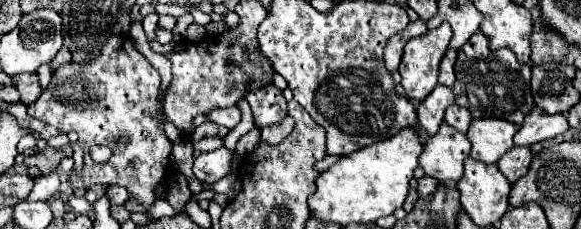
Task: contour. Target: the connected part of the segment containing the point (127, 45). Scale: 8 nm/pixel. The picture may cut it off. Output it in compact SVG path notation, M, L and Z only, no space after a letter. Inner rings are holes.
M111 36L109 40L107 40L107 44L103 46L103 50L89 62L89 64L73 64L73 62L69 62L69 64L63 64L63 66L59 66L55 72L53 72L53 78L51 78L51 82L49 82L49 86L47 86L47 90L43 90L41 92L41 96L33 102L33 104L29 104L27 106L27 112L29 112L29 116L33 116L33 118L37 118L37 120L43 120L45 124L51 124L51 126L55 126L55 128L59 128L61 132L77 132L79 134L79 146L83 148L83 152L85 152L85 168L83 168L83 172L81 174L71 174L71 188L83 188L83 190L87 190L87 188L91 188L91 186L95 186L95 184L119 184L119 186L123 186L123 188L127 188L131 194L133 194L133 200L139 204L137 208L131 208L131 210L137 210L137 212L143 212L153 200L155 200L155 194L153 194L153 188L165 178L165 164L169 162L167 158L169 158L169 154L171 154L171 142L167 140L167 136L163 134L163 130L159 130L159 120L157 120L157 96L159 96L159 88L161 88L161 76L159 76L159 72L147 62L147 58L133 46L133 40L129 38L129 36ZM93 144L99 144L99 146L109 146L111 150L113 150L113 156L111 156L111 160L107 162L107 164L95 164L93 160L91 160L91 156L89 156L89 148L93 146Z

